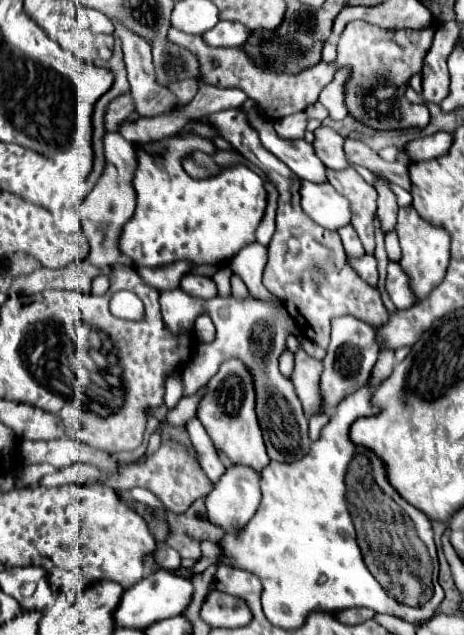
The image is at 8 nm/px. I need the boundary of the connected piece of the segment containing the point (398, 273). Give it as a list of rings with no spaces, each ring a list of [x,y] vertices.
[[[389,262],[385,286],[391,296],[391,302],[397,308],[411,308],[413,304],[417,304],[417,296],[409,284],[409,276],[403,272],[403,268],[399,268],[399,264]]]

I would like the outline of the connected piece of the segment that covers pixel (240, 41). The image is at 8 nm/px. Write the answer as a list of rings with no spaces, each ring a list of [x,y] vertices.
[[[219,22],[213,30],[205,32],[203,40],[209,46],[225,46],[225,48],[241,48],[249,38],[249,28],[239,22]]]

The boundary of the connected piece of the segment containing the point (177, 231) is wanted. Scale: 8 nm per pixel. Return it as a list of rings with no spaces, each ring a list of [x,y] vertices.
[[[171,136],[161,142],[149,142],[137,148],[139,168],[135,172],[135,192],[137,192],[137,210],[135,216],[125,224],[119,246],[121,250],[137,260],[135,268],[141,266],[165,266],[177,260],[191,260],[195,264],[227,264],[243,246],[255,242],[255,230],[265,212],[265,188],[263,180],[249,168],[237,164],[223,168],[217,176],[195,180],[181,168],[183,154],[199,150],[204,153],[215,153],[217,149],[207,138],[201,136]]]

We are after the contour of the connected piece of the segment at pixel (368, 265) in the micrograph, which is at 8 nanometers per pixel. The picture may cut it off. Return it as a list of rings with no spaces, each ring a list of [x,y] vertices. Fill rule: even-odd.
[[[365,254],[359,260],[349,260],[349,264],[357,270],[357,274],[373,288],[377,288],[377,280],[379,280],[379,272],[377,272],[377,260],[373,254]]]

